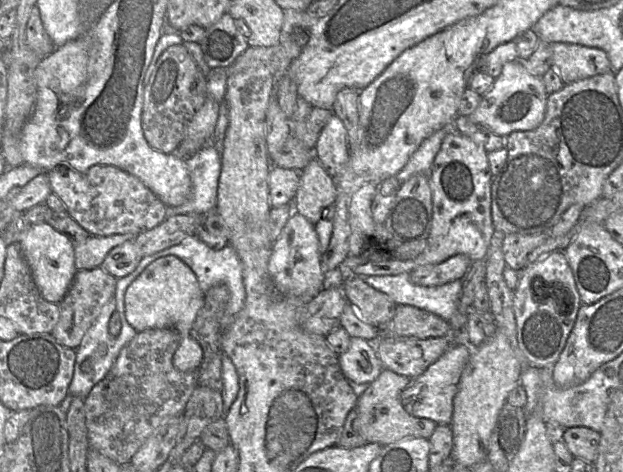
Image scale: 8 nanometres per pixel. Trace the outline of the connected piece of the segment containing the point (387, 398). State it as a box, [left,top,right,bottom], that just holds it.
[353,369,437,446]

